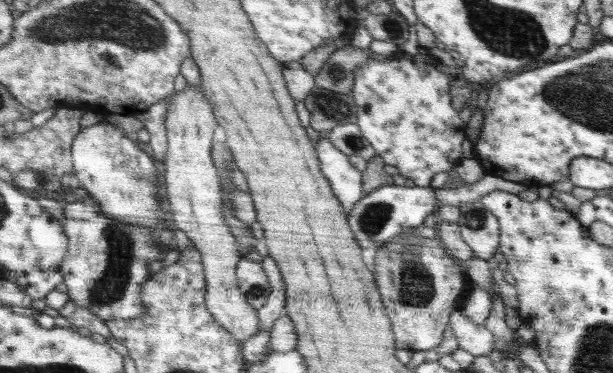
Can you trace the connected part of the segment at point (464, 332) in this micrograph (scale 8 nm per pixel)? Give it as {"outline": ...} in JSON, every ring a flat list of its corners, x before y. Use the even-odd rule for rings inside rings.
{"outline":[[461,309,452,312,451,330,459,347,475,357,488,356,494,348,494,337,484,326,470,322]]}

